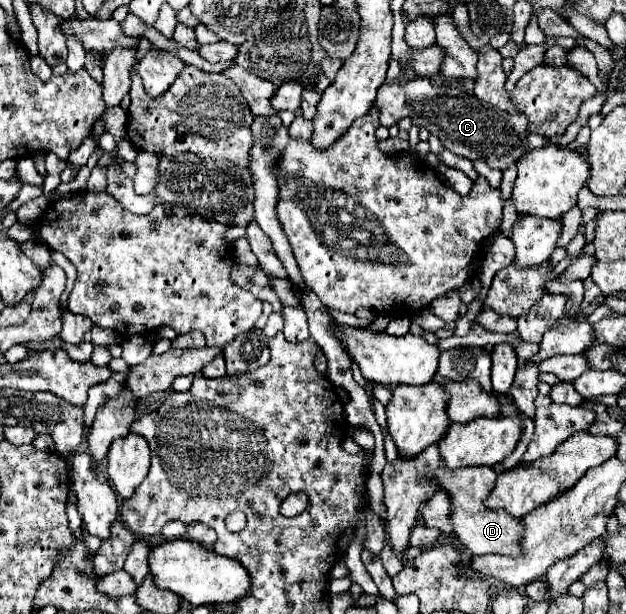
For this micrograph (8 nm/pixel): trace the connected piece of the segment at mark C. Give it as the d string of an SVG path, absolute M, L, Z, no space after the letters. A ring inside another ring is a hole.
M415 77L407 85L399 85L399 83L381 85L379 93L377 93L375 107L379 107L379 111L381 111L381 125L383 127L397 125L399 119L403 119L407 115L413 121L413 125L423 125L423 127L429 129L431 135L439 135L443 147L453 151L457 157L463 157L463 159L469 159L469 161L481 159L491 169L505 171L505 169L513 167L525 153L531 151L531 147L527 143L529 119L523 117L523 113L501 111L501 109L493 107L491 103L485 103L485 101L477 99L475 95L467 95L467 91L463 91L461 85L449 85L449 83L435 85L431 79L425 79L425 77Z

